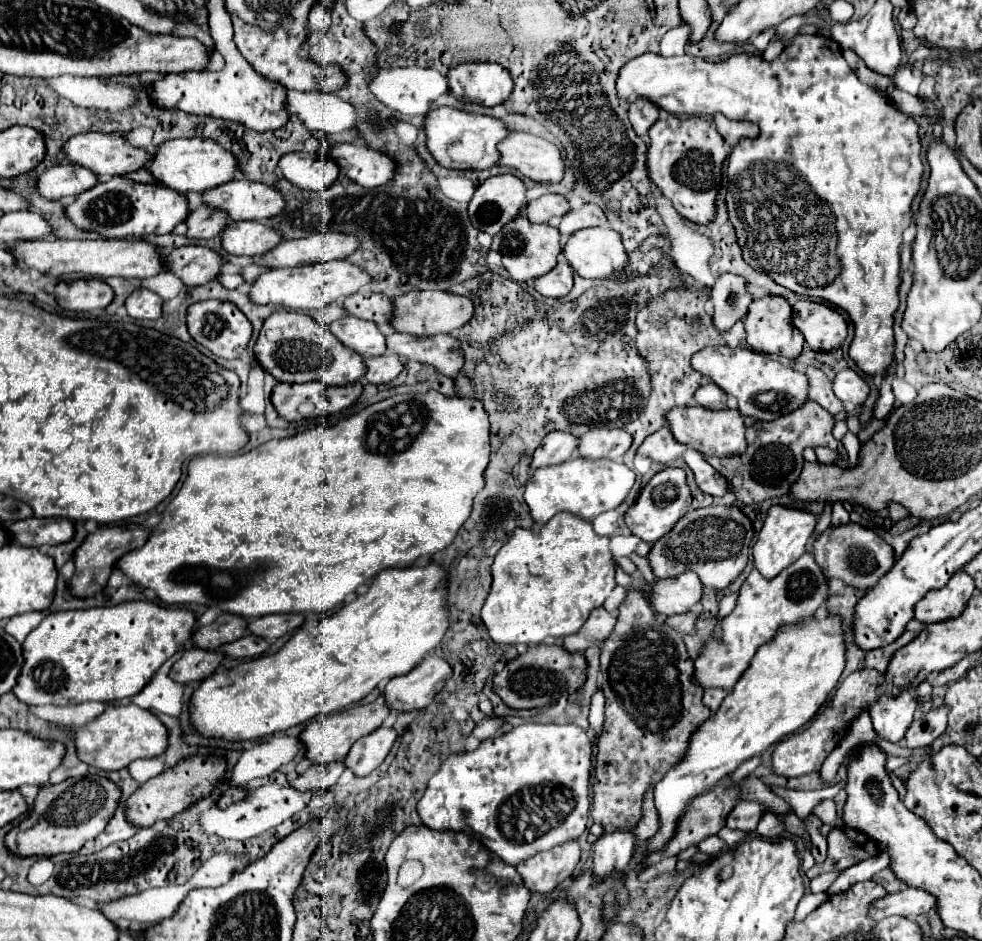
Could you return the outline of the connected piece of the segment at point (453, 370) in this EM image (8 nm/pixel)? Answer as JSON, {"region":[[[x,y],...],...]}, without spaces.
{"region":[[[392,332],[390,336],[386,336],[386,344],[388,344],[388,350],[396,352],[400,358],[430,364],[440,374],[450,378],[454,378],[464,364],[460,342],[448,334],[418,338],[402,332]]]}

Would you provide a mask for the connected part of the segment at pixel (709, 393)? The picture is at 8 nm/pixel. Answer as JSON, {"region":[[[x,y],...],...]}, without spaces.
{"region":[[[714,382],[700,386],[696,390],[694,398],[700,406],[706,406],[710,410],[722,410],[722,408],[726,408],[726,402],[728,402],[726,392],[720,386],[714,386]]]}

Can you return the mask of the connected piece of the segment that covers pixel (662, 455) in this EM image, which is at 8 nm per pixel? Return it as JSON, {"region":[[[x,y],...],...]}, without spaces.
{"region":[[[662,426],[660,430],[656,430],[654,434],[650,434],[642,446],[638,448],[638,454],[650,456],[656,462],[670,462],[680,458],[688,448],[684,444],[678,444],[678,440],[670,434],[668,426]]]}

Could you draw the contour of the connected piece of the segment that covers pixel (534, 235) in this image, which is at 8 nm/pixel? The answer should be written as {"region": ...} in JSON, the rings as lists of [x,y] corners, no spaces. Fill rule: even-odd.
{"region":[[[516,218],[510,224],[506,224],[494,236],[492,246],[502,254],[502,264],[510,272],[510,278],[516,282],[536,280],[542,274],[550,272],[556,266],[558,254],[562,254],[562,242],[560,242],[558,228],[552,228],[550,224],[534,224],[528,218]]]}

